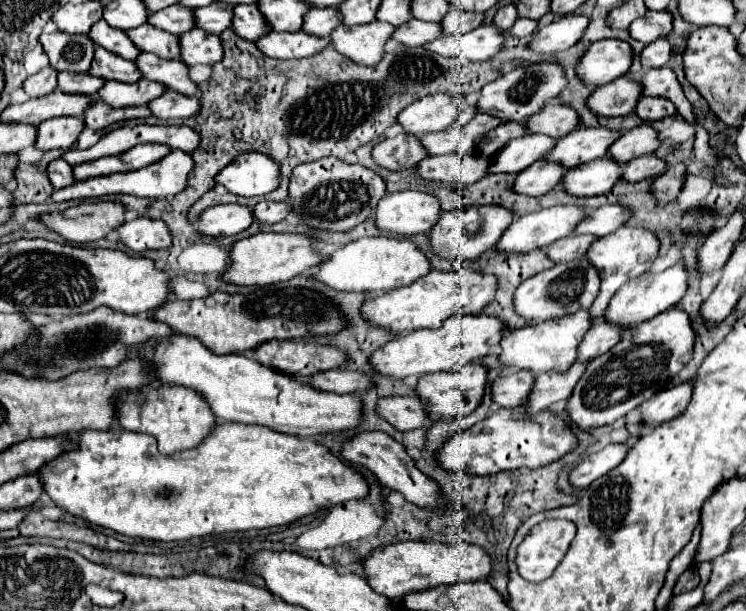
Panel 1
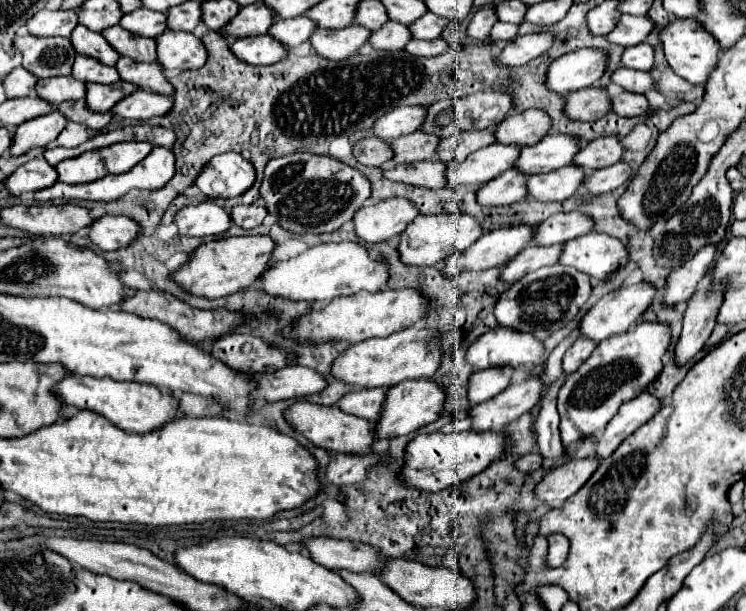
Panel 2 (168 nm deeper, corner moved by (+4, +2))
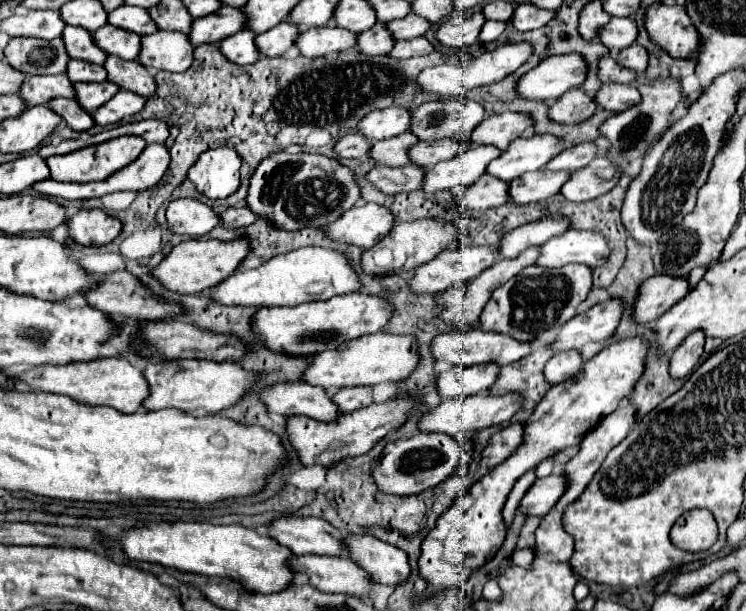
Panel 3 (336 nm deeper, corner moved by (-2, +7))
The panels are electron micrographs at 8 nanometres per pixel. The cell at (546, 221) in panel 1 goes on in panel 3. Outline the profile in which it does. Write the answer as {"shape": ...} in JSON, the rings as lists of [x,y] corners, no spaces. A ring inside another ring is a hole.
{"shape":[[[481,245],[481,247],[459,247],[453,251],[443,251],[433,261],[423,263],[413,271],[413,275],[409,277],[409,289],[415,295],[435,295],[453,285],[461,285],[475,279],[481,271],[491,267],[495,261],[497,261],[497,247]]]}

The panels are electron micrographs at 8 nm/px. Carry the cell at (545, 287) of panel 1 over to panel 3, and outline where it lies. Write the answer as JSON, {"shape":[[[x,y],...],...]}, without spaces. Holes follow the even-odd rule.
{"shape":[[[581,263],[565,265],[559,269],[527,267],[501,287],[497,287],[481,313],[481,329],[511,335],[517,341],[533,341],[541,333],[557,331],[567,323],[581,301],[585,301],[591,291],[591,269]]]}

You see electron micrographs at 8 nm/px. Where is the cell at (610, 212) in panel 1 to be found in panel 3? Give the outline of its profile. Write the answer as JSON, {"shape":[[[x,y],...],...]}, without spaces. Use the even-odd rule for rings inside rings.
{"shape":[[[551,215],[527,225],[521,225],[509,233],[503,235],[503,239],[499,241],[499,257],[503,259],[515,259],[519,257],[519,253],[523,253],[529,247],[541,245],[547,239],[565,233],[569,227],[569,219],[561,217],[561,215]]]}

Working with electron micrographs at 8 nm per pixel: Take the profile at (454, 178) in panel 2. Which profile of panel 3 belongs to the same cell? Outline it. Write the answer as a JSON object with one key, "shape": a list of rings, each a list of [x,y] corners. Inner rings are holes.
{"shape":[[[491,145],[471,147],[449,161],[441,161],[441,163],[425,169],[421,189],[425,193],[435,193],[435,191],[443,191],[443,189],[451,191],[455,187],[469,187],[473,183],[473,179],[479,179],[485,173],[485,167],[497,155],[501,155],[501,151]]]}

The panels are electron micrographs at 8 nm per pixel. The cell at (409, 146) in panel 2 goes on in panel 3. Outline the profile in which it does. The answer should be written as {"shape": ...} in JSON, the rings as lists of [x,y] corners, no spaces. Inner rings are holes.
{"shape":[[[405,131],[403,135],[395,135],[385,141],[377,141],[369,149],[369,157],[375,161],[375,165],[387,165],[387,167],[403,167],[409,163],[407,151],[417,143],[417,137],[411,131]]]}

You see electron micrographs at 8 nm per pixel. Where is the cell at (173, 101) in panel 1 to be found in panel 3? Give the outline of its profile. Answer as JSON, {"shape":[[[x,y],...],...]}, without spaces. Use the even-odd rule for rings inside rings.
{"shape":[[[119,91],[117,95],[113,95],[113,99],[109,99],[103,107],[99,107],[93,113],[95,125],[115,125],[121,123],[127,117],[137,115],[145,105],[145,97],[133,95],[129,91]]]}

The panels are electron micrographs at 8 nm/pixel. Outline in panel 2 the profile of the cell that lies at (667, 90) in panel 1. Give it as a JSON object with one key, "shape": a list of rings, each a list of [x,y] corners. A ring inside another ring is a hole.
{"shape":[[[619,68],[613,78],[615,84],[623,86],[627,92],[637,92],[637,94],[645,94],[649,90],[659,90],[657,82],[653,80],[651,72],[635,72],[629,68]]]}

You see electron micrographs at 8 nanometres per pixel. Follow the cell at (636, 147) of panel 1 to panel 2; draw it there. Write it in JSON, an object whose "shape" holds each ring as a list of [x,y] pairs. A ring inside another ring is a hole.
{"shape":[[[603,136],[599,140],[593,140],[591,144],[585,144],[573,162],[583,170],[597,170],[619,162],[623,154],[625,148],[619,136]]]}

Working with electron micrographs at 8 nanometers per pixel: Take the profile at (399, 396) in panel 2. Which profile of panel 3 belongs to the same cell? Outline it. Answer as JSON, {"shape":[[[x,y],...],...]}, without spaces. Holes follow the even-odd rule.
{"shape":[[[397,397],[397,399],[389,399],[385,403],[371,403],[369,407],[357,409],[353,413],[341,413],[339,419],[329,421],[329,423],[315,421],[315,419],[309,419],[305,415],[295,415],[295,417],[291,415],[291,417],[287,417],[285,429],[289,435],[291,447],[295,449],[301,465],[305,465],[305,467],[309,467],[309,465],[331,467],[331,465],[339,463],[341,459],[367,453],[389,431],[393,431],[401,423],[405,423],[407,413],[411,411],[409,407],[413,407],[411,399]]]}

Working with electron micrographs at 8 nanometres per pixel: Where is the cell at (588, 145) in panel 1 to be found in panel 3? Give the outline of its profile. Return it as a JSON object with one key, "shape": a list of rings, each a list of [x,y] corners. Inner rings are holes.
{"shape":[[[531,135],[515,139],[503,155],[493,159],[487,167],[487,173],[503,179],[513,181],[517,175],[543,169],[557,153],[561,153],[561,145],[553,135]]]}

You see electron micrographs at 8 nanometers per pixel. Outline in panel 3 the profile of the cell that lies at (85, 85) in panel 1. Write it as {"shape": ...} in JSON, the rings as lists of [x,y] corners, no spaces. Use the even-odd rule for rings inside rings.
{"shape":[[[35,75],[21,85],[21,99],[27,107],[47,105],[53,97],[75,97],[67,75]]]}

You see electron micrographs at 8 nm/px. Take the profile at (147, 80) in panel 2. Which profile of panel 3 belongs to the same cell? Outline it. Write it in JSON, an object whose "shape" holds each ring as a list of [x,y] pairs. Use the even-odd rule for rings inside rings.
{"shape":[[[111,55],[111,57],[107,57],[103,67],[107,71],[107,81],[119,85],[121,89],[137,93],[141,97],[153,95],[155,79],[145,67],[141,67],[141,63],[117,59],[117,57]]]}

